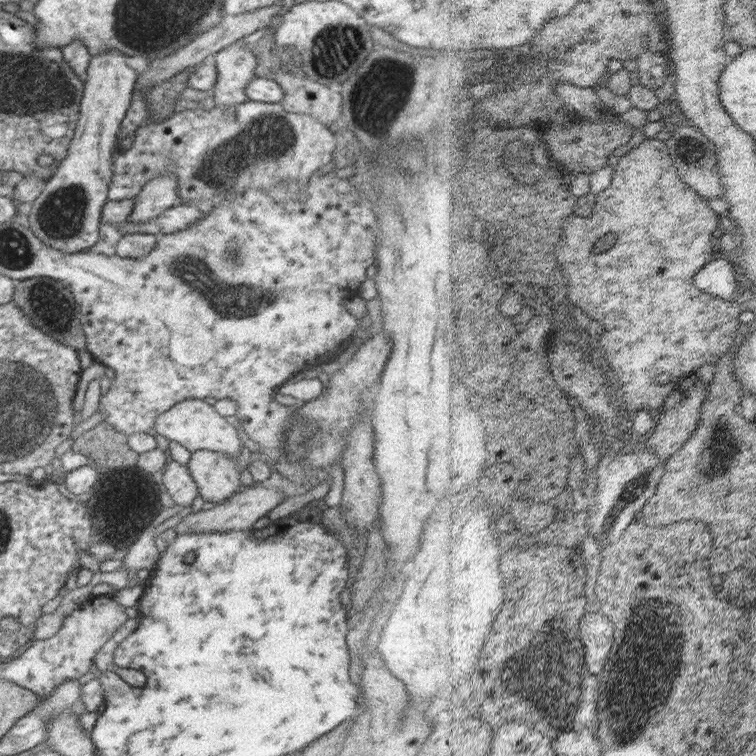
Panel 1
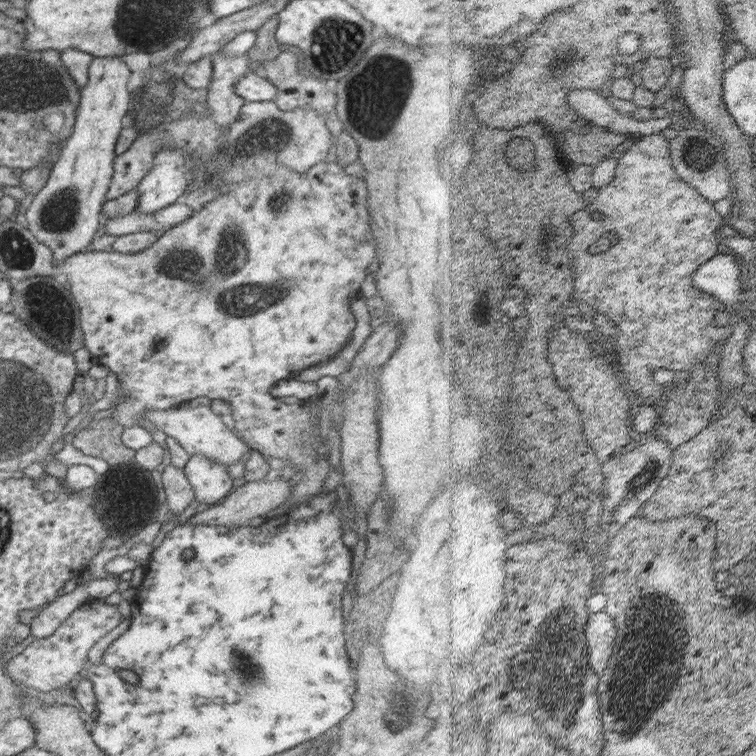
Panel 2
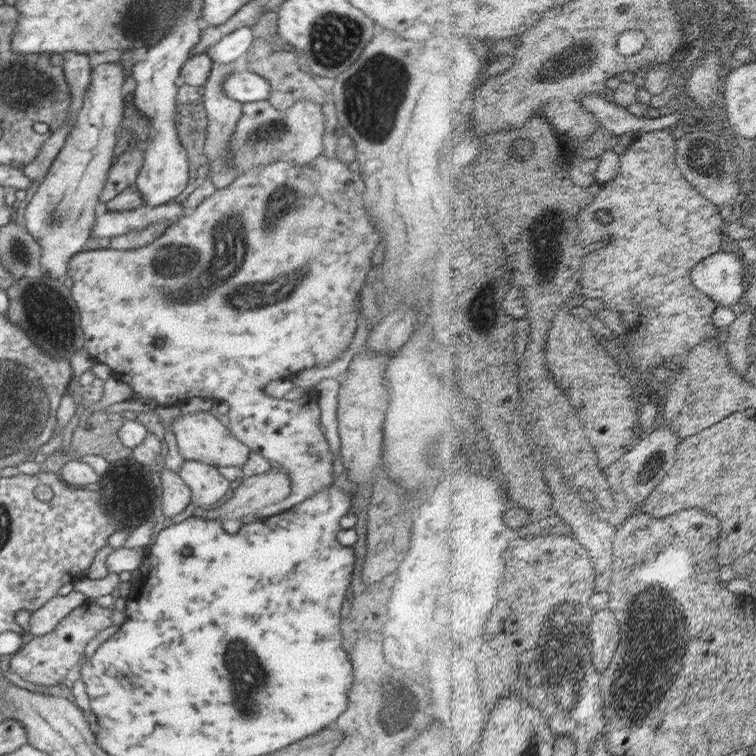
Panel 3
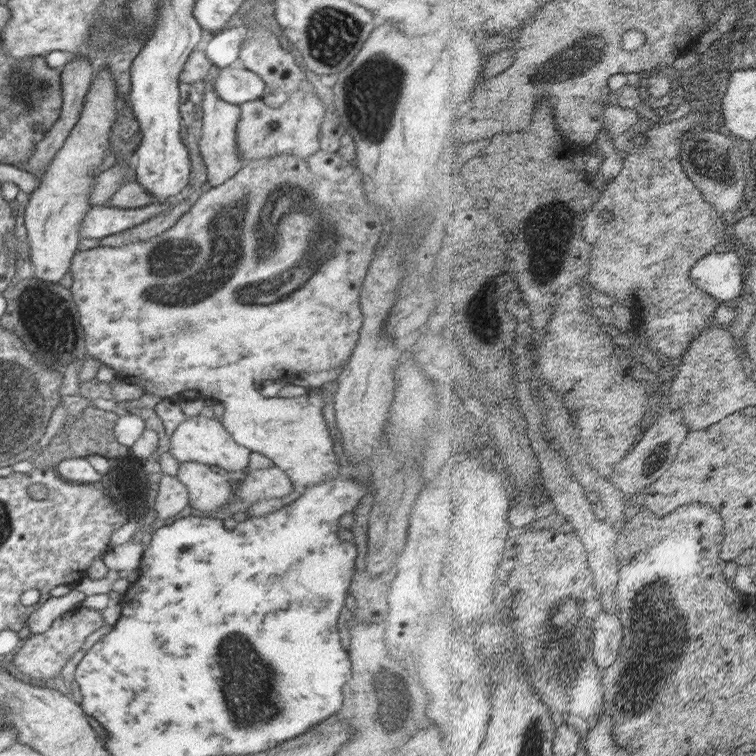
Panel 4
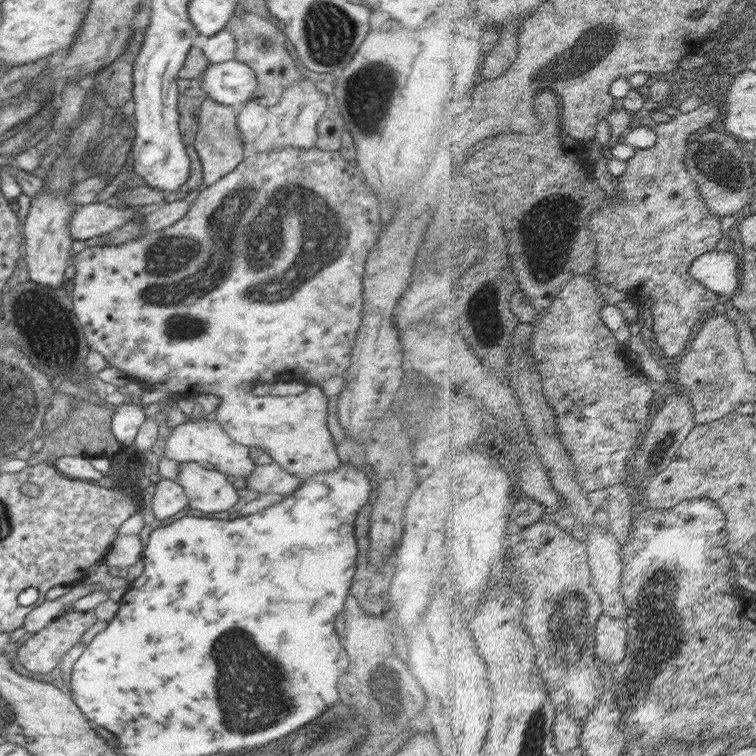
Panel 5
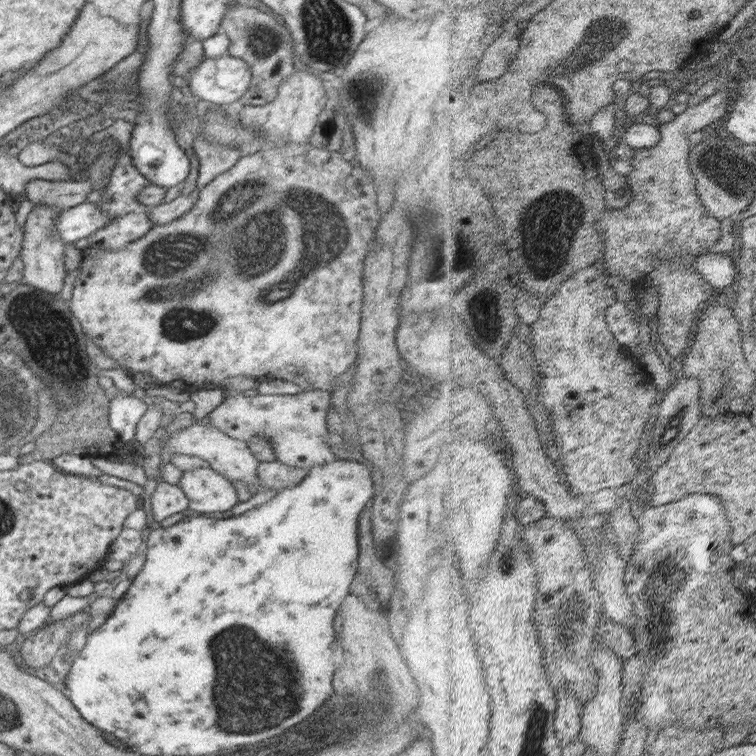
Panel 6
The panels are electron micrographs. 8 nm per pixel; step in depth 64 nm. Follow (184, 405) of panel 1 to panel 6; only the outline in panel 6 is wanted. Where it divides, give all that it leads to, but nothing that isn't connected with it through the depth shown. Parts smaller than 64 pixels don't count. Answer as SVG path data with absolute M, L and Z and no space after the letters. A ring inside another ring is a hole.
M198 421L189 427L174 432L161 450L159 470L164 464L171 462L174 453L200 457L200 459L209 462L212 470L219 472L229 481L244 482L250 491L261 486L260 479L257 476L257 468L260 462L252 454L247 442L224 434L216 426L212 426L211 423L203 425Z

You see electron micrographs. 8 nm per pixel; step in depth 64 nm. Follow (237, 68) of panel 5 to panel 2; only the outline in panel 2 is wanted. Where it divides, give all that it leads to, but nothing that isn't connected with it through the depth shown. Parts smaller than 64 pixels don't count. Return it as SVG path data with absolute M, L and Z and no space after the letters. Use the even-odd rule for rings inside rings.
M250 70L234 83L234 92L248 102L274 101L278 88L261 72Z

